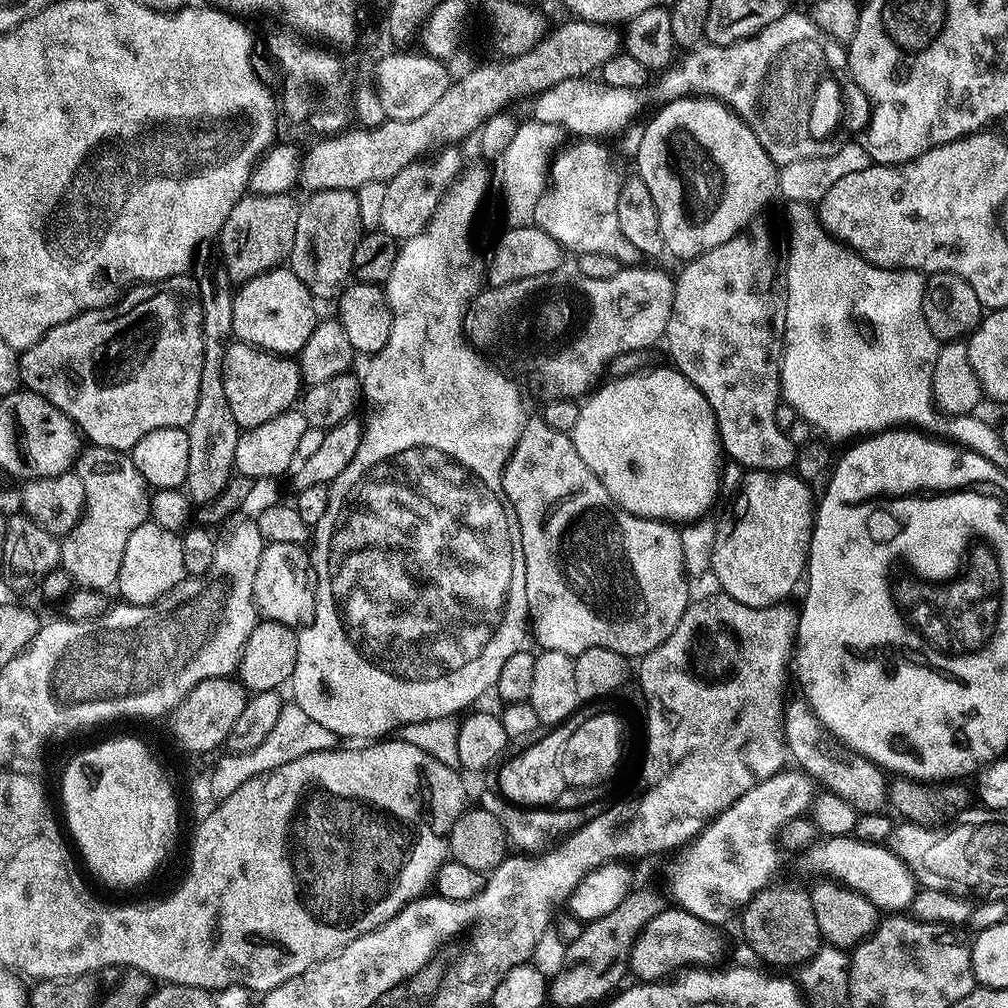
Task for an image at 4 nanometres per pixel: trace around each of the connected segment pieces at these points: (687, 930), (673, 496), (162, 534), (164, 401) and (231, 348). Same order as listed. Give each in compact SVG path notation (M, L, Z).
M665 907L640 931L628 954L631 975L640 982L662 980L687 969L689 966L712 966L724 952L724 936L719 927L694 918L686 910Z
M667 367L653 372L641 370L601 383L580 404L578 422L570 435L578 458L586 462L618 506L651 520L691 522L703 517L709 511L707 508L718 500L722 473L720 435L716 432L710 402L706 402L698 386L691 384L675 367Z
M145 522L130 534L126 542L126 550L122 553L122 566L118 570L115 587L125 601L130 604L152 604L162 598L174 586L178 586L186 578L182 566L182 542L180 532L162 530L162 526Z
M192 274L171 276L165 280L155 281L154 287L152 284L135 285L127 289L115 302L102 308L91 308L88 312L78 314L51 328L41 340L34 342L34 346L25 348L19 353L19 383L27 391L33 392L46 402L53 404L63 416L68 417L89 445L107 448L111 452L128 454L143 436L150 434L150 430L159 428L187 429L188 423L194 418L194 409L198 406L198 385L202 382L203 345L202 306L200 305L200 295L196 289L196 277Z
M228 344L222 362L222 382L226 386L226 402L230 402L230 414L234 414L234 422L242 430L262 426L262 422L278 418L302 396L299 363L287 355L266 352L253 344Z

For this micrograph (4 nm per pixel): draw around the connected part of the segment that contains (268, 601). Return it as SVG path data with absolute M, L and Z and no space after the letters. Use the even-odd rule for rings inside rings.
M290 542L265 544L262 558L258 562L258 574L254 574L254 598L256 599L257 613L263 619L282 622L295 629L311 624L316 609L316 577L309 549Z

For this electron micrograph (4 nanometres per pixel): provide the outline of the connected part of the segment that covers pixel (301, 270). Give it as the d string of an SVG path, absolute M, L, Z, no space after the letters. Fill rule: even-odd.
M353 189L324 190L313 192L307 197L308 201L300 204L298 214L298 230L294 230L294 246L290 257L292 273L300 279L302 286L310 290L310 294L317 301L335 301L344 291L352 276L352 263L354 262L354 250L358 246L362 235L360 229L360 200Z

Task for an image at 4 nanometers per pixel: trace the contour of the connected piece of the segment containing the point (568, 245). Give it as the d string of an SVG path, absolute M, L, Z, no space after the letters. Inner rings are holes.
M580 138L572 143L576 144L561 147L551 157L550 183L531 209L535 227L550 234L550 238L569 253L610 254L610 258L618 258L621 265L635 265L637 250L630 246L618 226L616 211L622 175L612 161L611 150L596 138Z

